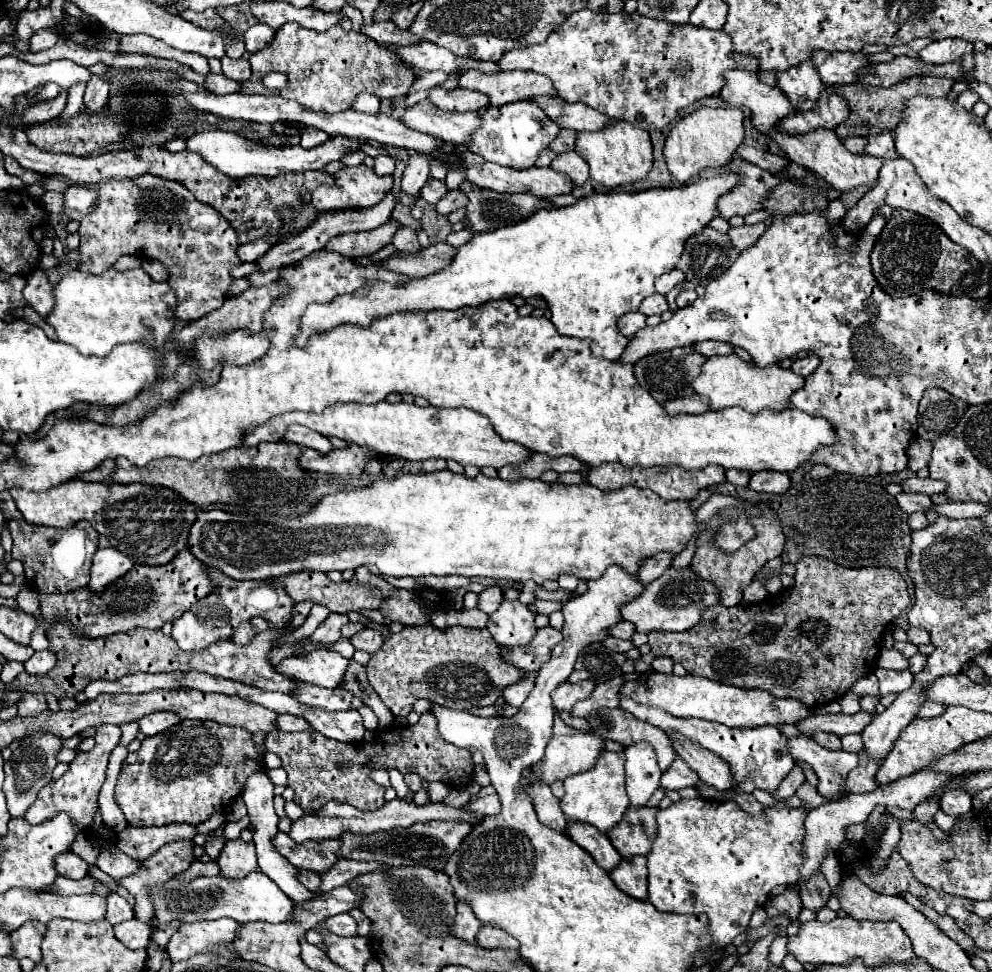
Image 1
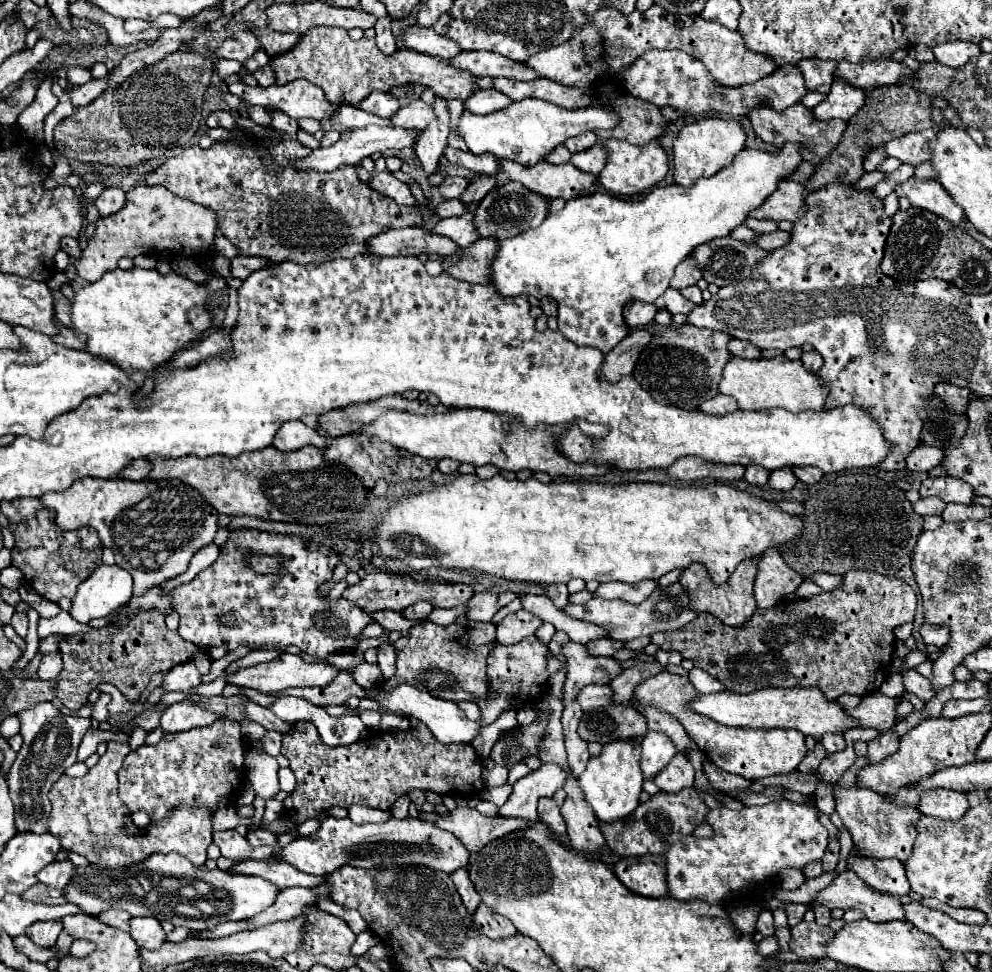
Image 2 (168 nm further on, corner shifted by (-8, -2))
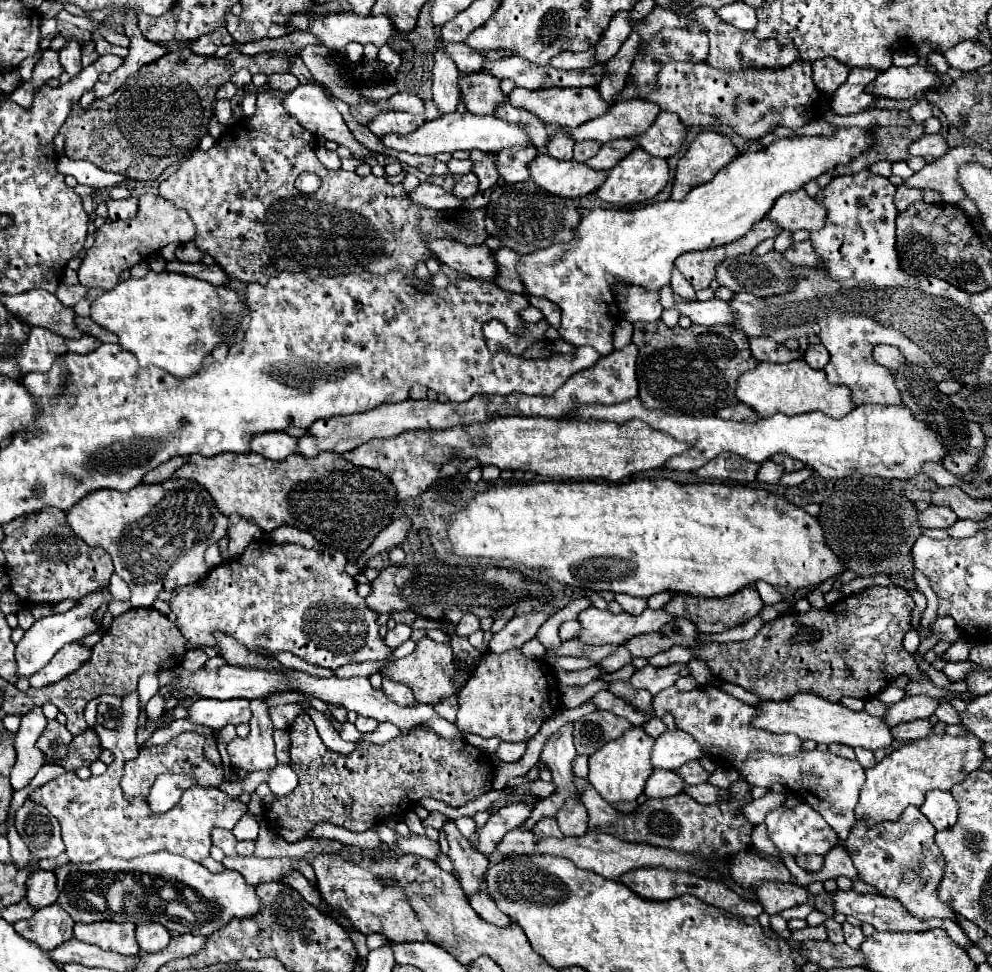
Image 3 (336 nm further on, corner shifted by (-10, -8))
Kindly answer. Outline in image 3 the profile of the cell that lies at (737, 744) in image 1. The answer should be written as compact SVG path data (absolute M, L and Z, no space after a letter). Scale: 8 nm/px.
M716 685L696 687L686 693L680 693L676 687L662 689L662 693L654 697L654 711L656 717L664 717L666 713L670 713L676 719L676 727L694 735L694 739L702 745L720 747L720 757L716 757L720 765L736 767L738 761L744 761L754 749L766 749L768 753L778 755L794 755L802 749L802 741L794 735L774 735L770 731L756 729L752 721L758 714L758 708L738 701Z

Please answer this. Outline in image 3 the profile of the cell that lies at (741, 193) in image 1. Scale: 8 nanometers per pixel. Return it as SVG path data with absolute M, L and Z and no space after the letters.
M800 189L798 193L788 193L786 197L778 197L778 201L774 203L774 207L766 217L788 231L798 231L798 229L816 231L822 229L826 223L826 209L810 195L806 195L804 189Z

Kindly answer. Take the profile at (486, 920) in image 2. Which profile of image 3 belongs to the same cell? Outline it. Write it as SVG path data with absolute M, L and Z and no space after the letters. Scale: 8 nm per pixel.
M484 889L478 891L478 893L472 893L468 899L470 899L472 909L474 909L484 921L488 921L488 923L492 923L492 925L498 925L498 927L504 927L504 925L510 925L510 923L512 923L512 919L496 907L496 903L490 899L490 895L488 895Z

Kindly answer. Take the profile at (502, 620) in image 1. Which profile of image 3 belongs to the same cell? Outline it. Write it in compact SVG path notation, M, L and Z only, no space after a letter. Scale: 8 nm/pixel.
M530 613L530 615L520 615L514 617L512 621L506 623L502 631L498 631L492 641L490 641L490 651L492 653L504 653L510 649L520 649L526 641L530 641L538 627L548 619L546 613Z

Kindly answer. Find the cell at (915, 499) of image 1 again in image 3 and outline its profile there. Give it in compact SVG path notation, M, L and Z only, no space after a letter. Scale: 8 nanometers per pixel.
M930 505L918 517L920 517L922 527L940 527L940 529L948 529L950 525L954 525L958 521L958 517L952 509L938 507L938 505Z

